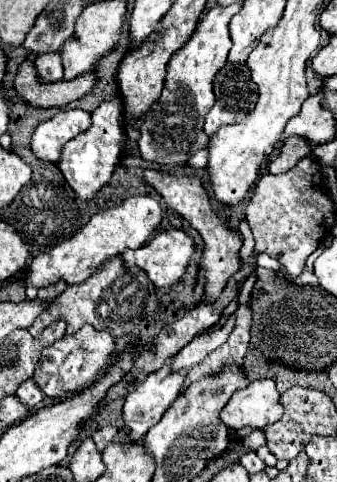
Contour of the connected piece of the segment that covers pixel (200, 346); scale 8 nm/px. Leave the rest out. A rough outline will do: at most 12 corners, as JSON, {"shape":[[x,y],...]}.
{"shape":[[235,317],[197,335],[175,355],[177,371],[195,367],[227,341]]}

